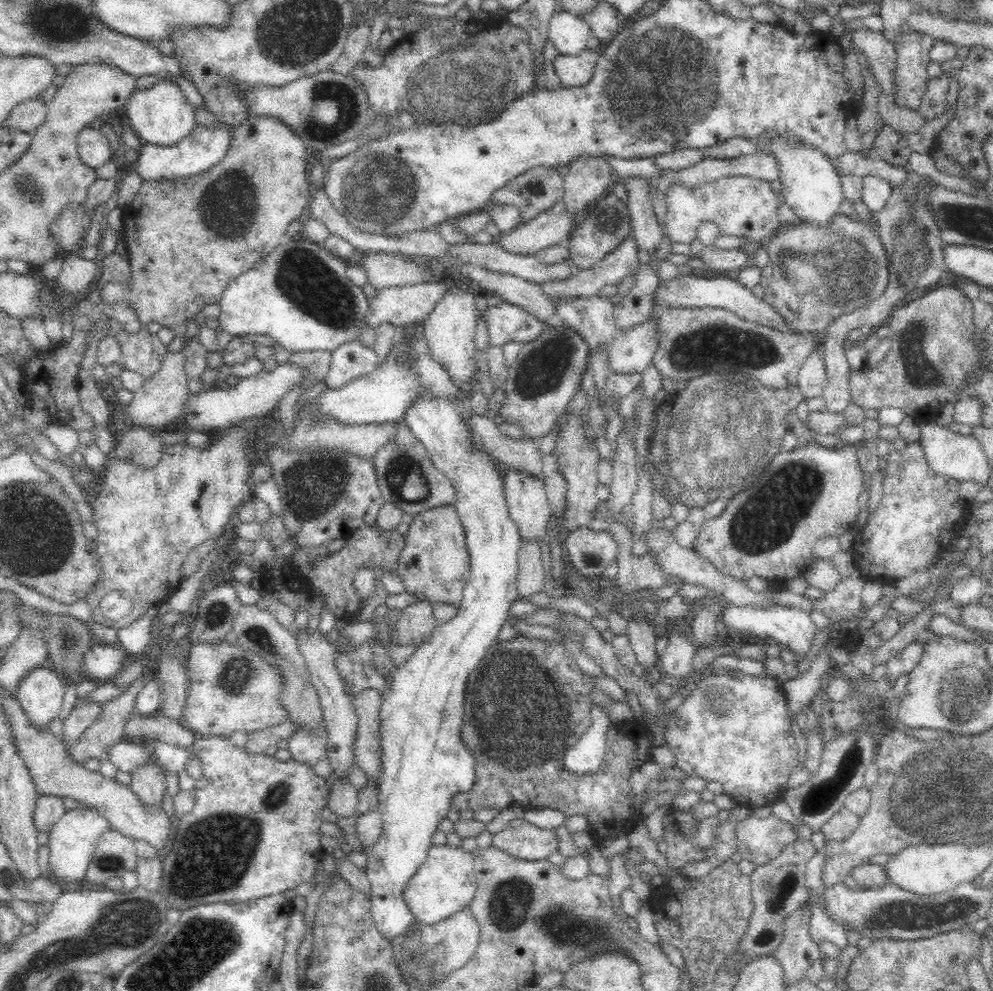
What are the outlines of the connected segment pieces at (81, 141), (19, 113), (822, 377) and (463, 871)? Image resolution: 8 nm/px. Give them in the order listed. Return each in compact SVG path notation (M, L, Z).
M94 127L80 130L76 144L82 162L94 171L103 168L114 156L104 133Z
M40 96L18 104L5 120L5 126L18 132L33 133L44 122L47 114L47 103Z
M821 348L812 351L806 358L799 371L797 386L800 387L804 401L823 396L827 386L827 373Z
M432 846L428 857L411 877L404 890L405 902L415 922L434 926L469 908L476 895L474 853L453 846Z

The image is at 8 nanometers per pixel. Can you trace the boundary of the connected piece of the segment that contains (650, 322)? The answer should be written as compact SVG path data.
M656 316L648 317L630 330L624 332L619 330L608 354L609 373L640 372L643 374L653 363L656 348L658 348L658 317Z

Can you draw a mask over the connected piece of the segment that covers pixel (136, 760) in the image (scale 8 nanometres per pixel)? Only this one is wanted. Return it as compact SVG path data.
M122 738L108 747L107 758L118 770L129 775L141 763L152 761L148 747L139 742L122 741Z

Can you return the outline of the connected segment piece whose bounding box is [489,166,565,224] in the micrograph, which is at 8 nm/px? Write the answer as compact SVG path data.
M536 166L536 168L526 170L524 174L516 176L514 180L510 180L504 186L498 188L491 194L489 200L496 205L517 206L521 210L521 222L523 224L552 208L558 200L563 200L564 183L564 178L560 176L556 169Z

